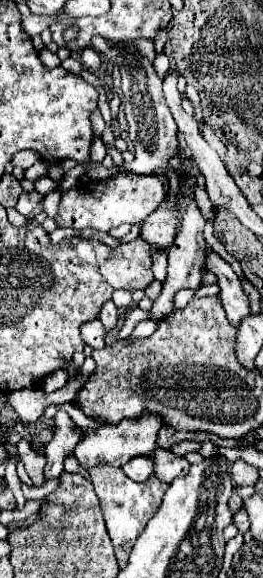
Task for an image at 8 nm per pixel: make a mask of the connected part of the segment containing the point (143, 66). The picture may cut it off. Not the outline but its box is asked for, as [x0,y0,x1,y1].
[92,36,178,174]

